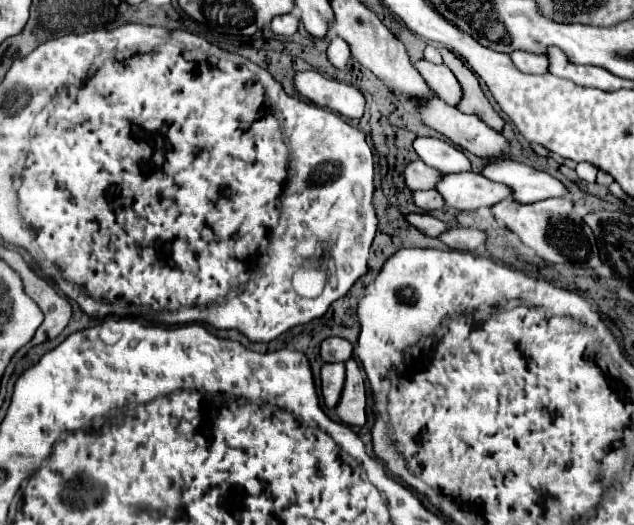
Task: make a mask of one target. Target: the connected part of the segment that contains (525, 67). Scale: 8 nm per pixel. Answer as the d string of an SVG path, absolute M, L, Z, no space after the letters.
M512 52L510 58L516 64L516 68L522 72L528 72L528 74L546 74L548 72L548 60L544 56L528 54L528 52Z

